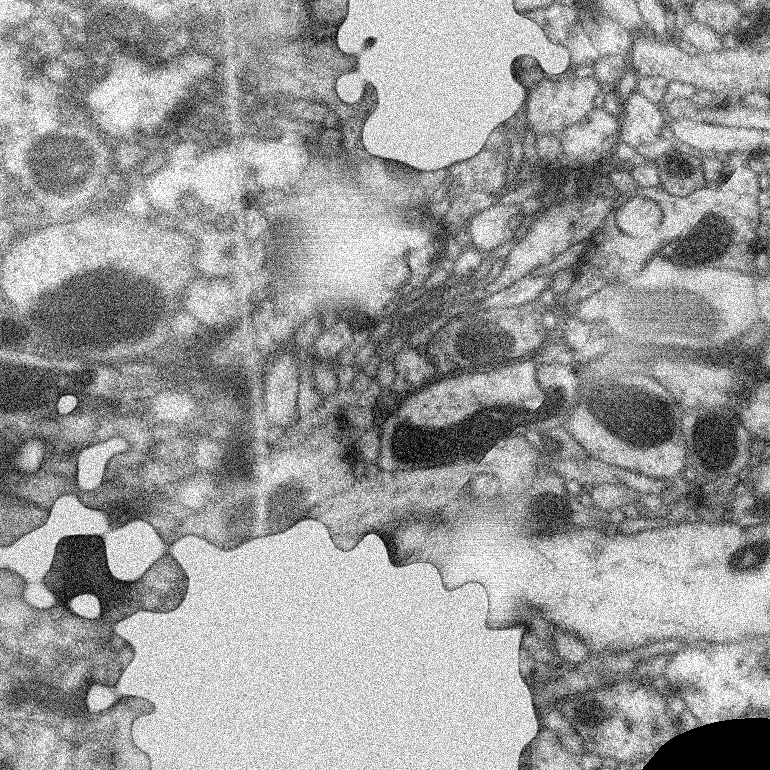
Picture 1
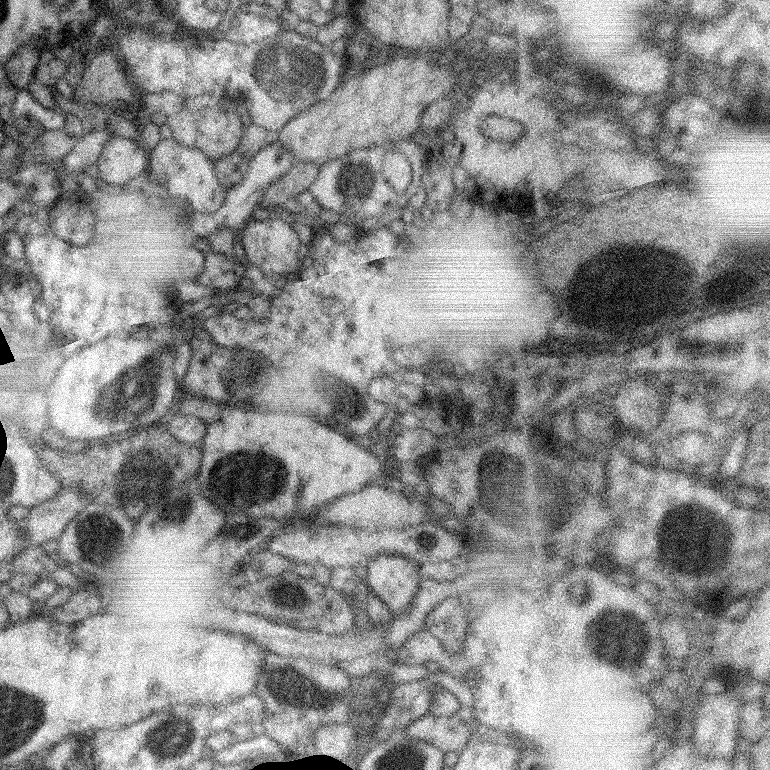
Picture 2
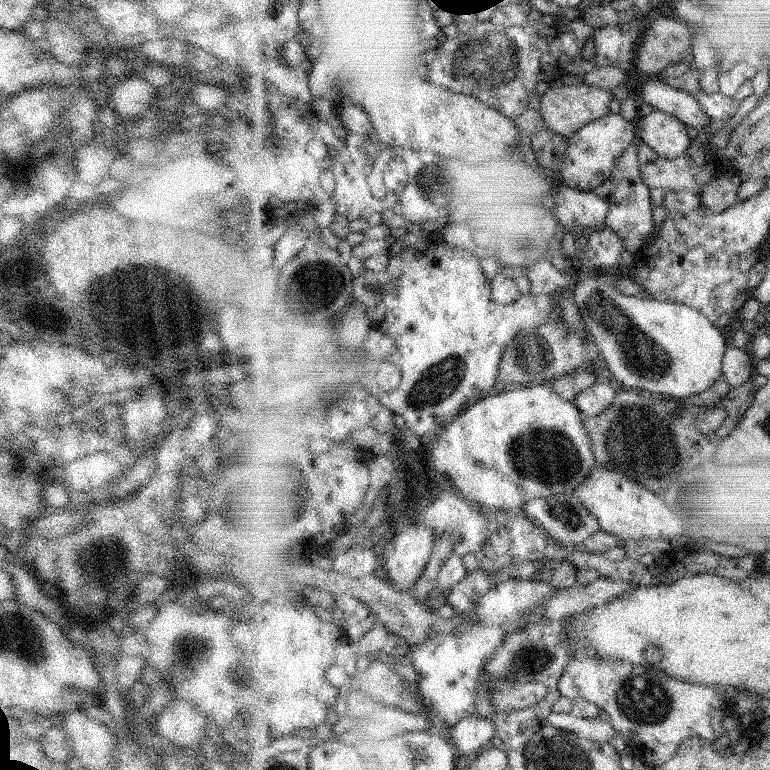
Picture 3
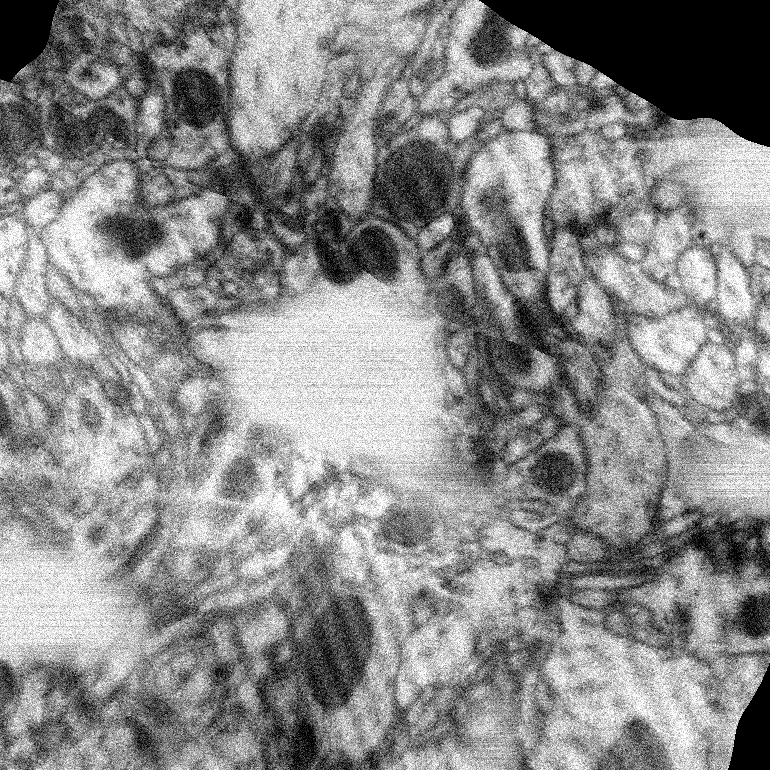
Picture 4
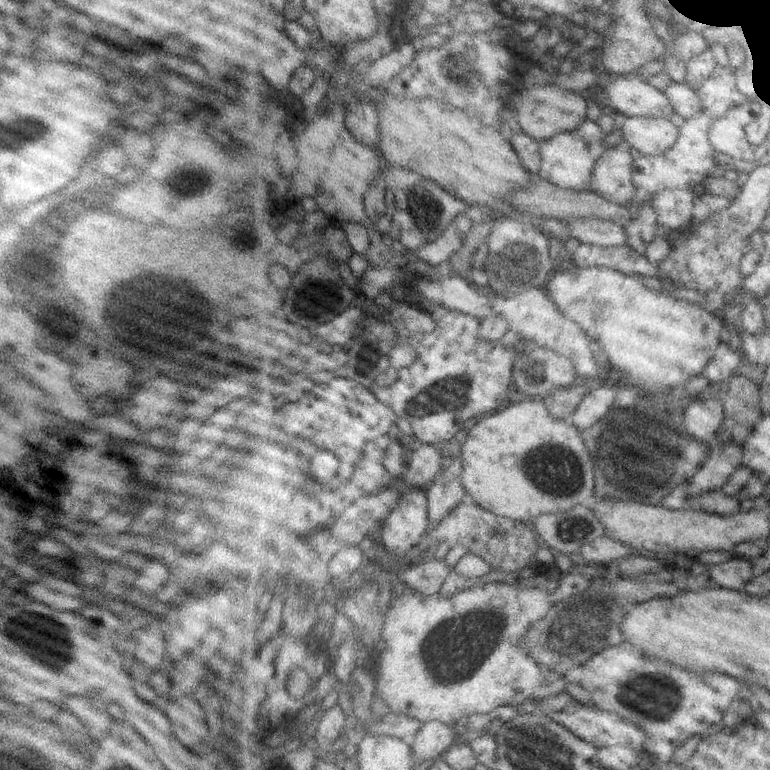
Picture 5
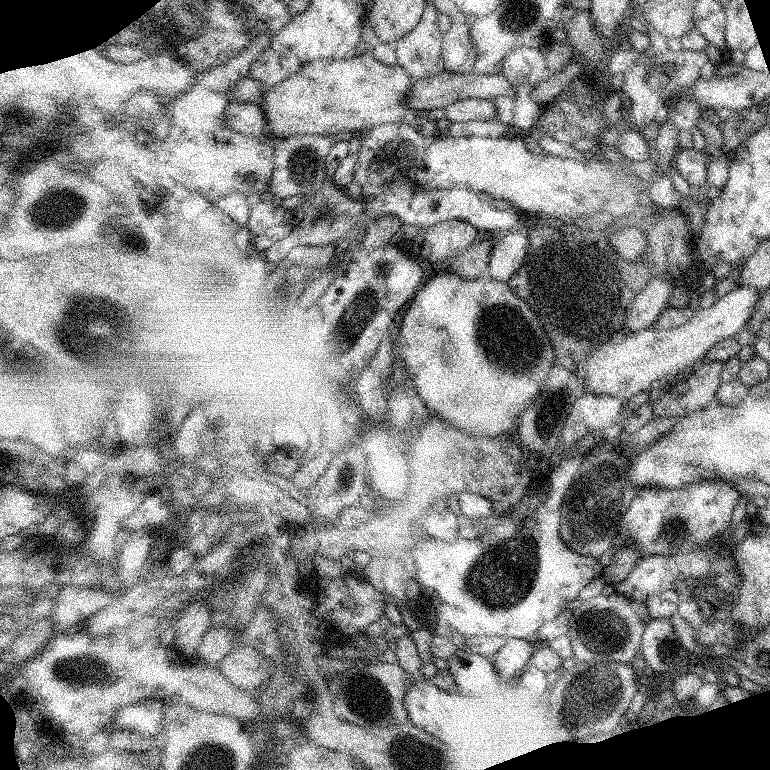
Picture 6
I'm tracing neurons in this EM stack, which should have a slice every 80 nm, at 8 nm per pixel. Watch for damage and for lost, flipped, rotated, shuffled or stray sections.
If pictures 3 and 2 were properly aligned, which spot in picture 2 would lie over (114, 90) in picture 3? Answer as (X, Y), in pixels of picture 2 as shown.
(666, 62)

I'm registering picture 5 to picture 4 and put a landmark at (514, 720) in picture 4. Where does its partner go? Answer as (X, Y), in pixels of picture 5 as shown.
(151, 59)

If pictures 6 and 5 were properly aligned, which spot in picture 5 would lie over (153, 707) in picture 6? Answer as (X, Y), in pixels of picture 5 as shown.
(97, 703)

